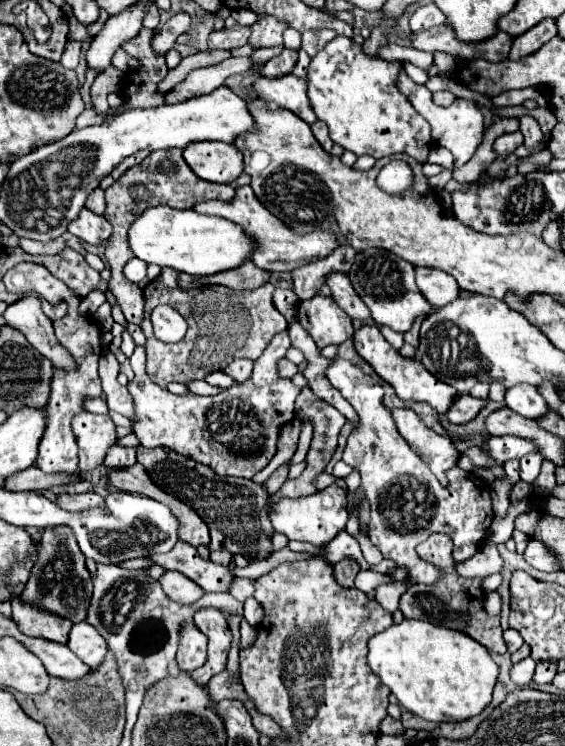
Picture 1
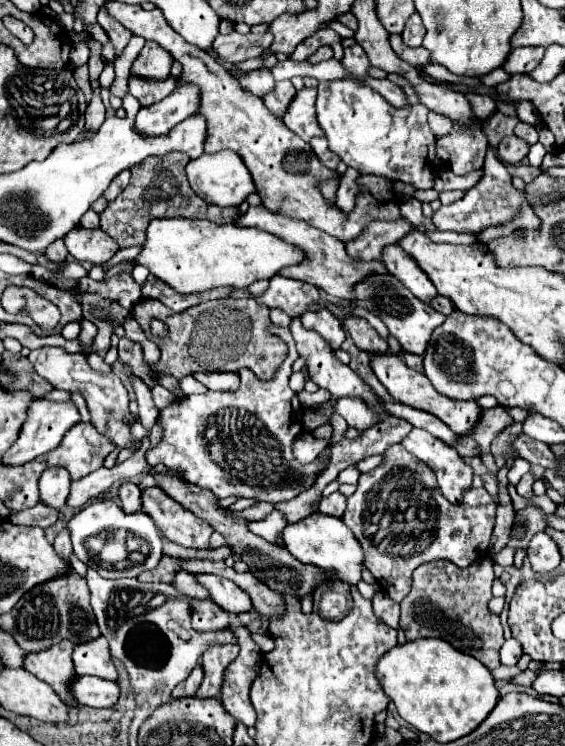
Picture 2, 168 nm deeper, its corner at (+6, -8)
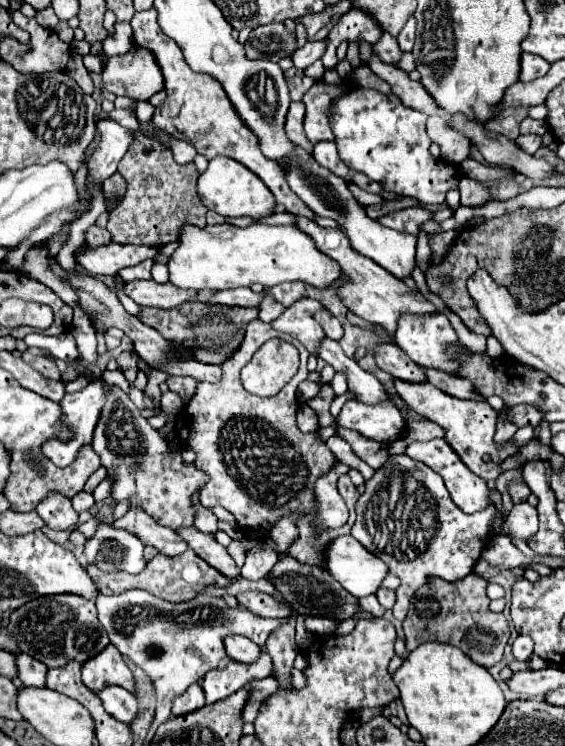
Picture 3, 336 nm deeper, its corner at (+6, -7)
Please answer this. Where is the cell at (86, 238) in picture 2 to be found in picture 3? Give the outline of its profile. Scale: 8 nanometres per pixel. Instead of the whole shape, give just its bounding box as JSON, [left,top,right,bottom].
[76,242,159,276]

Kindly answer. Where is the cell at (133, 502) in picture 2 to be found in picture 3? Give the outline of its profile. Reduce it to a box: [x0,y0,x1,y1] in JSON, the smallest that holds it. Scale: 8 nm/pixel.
[114,508,188,556]

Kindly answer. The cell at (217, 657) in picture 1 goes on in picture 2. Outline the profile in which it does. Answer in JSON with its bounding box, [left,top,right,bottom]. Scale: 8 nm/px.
[196,643,238,699]

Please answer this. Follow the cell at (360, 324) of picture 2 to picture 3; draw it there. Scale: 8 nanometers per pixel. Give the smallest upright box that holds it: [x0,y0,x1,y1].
[376,344,426,382]

